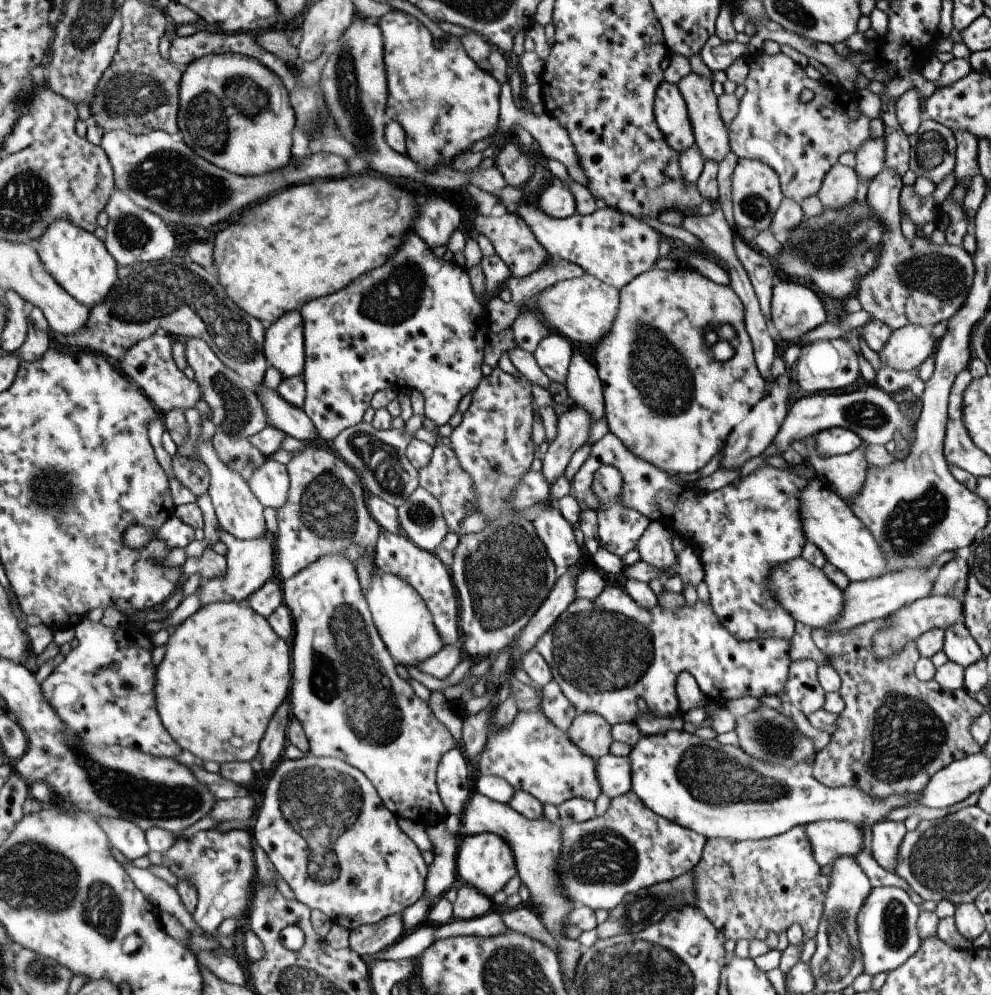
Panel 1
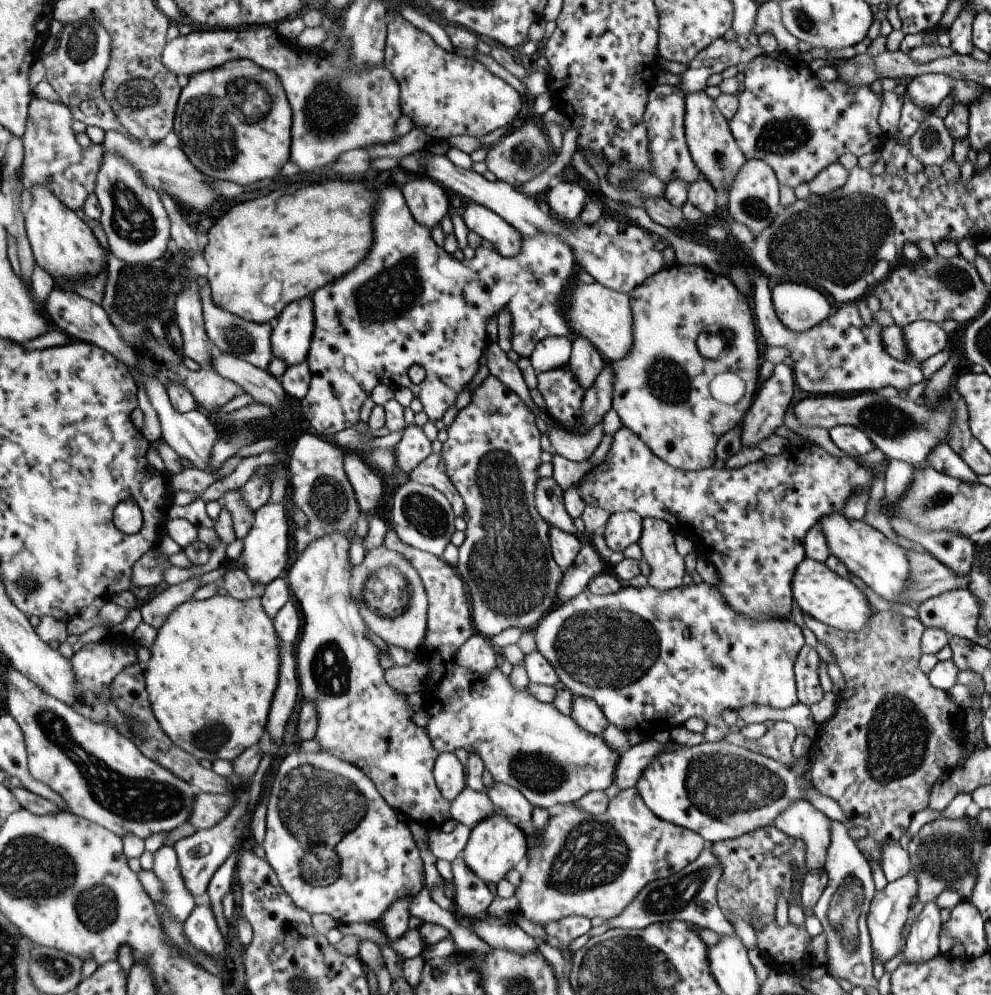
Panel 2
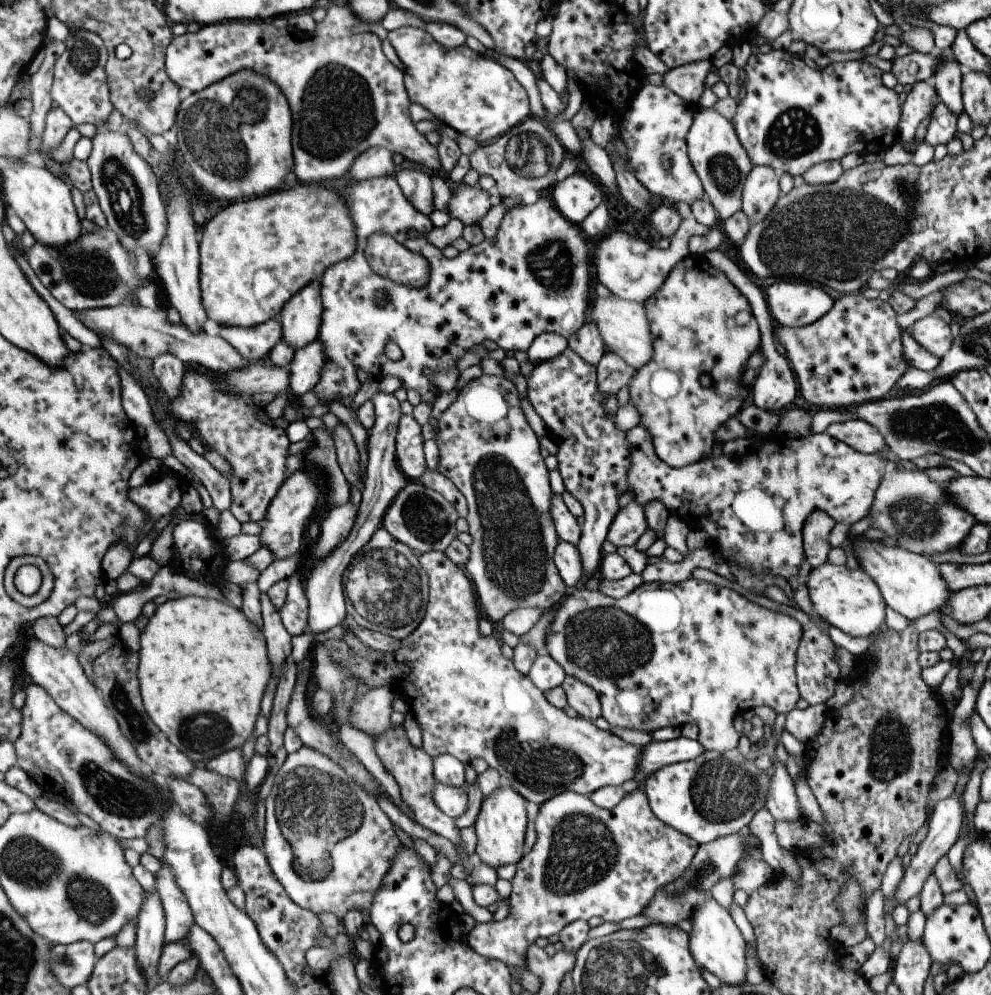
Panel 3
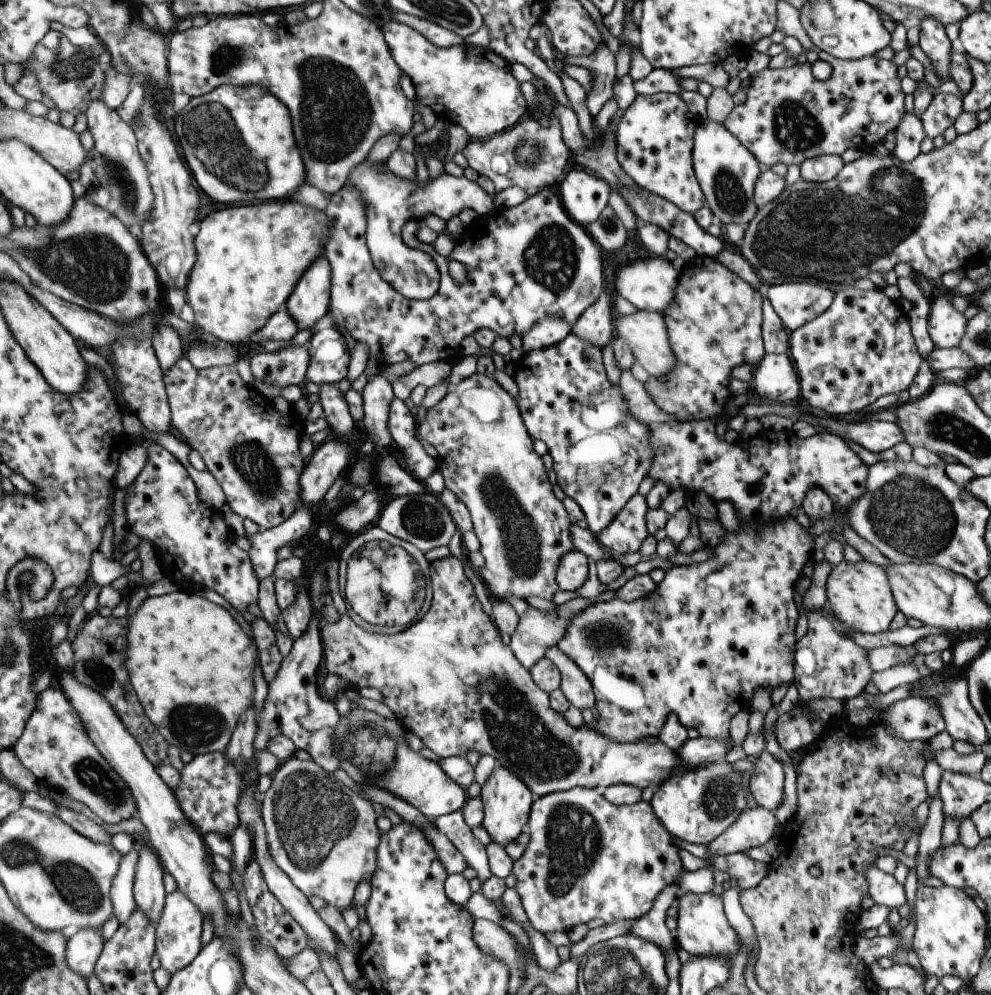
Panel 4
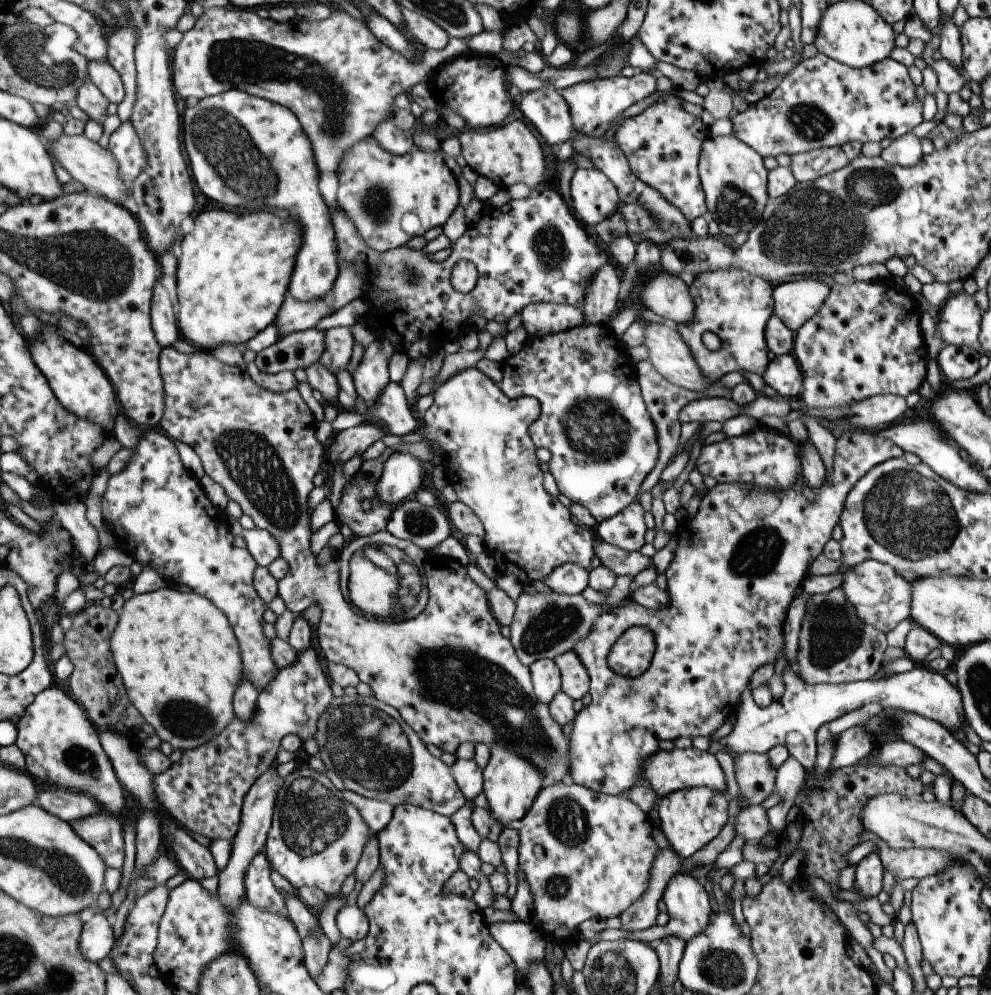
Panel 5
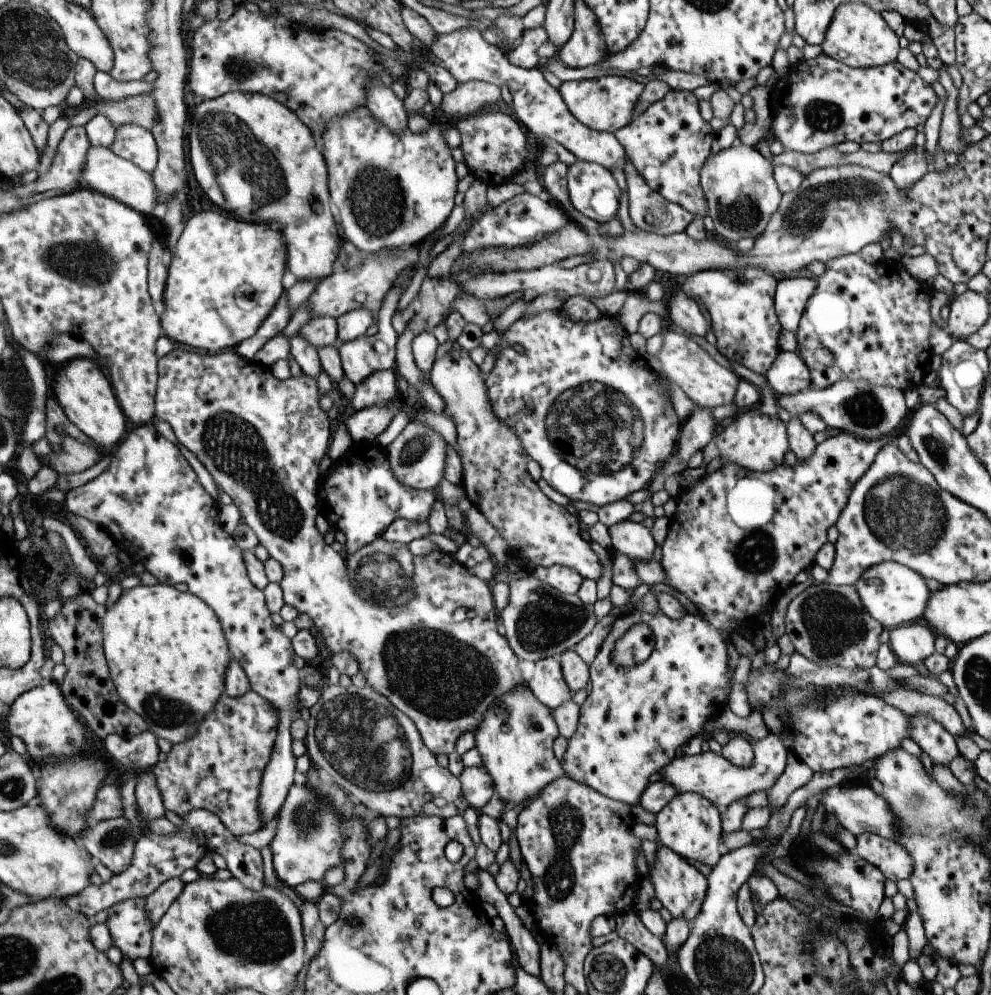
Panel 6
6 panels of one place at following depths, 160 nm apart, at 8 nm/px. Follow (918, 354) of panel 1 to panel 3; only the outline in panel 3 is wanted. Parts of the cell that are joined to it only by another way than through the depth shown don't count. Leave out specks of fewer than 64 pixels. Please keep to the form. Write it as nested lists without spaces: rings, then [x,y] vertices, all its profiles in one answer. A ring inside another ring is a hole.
[[[934,314],[912,322],[907,331],[919,346],[939,358],[949,350],[953,340],[949,325]]]

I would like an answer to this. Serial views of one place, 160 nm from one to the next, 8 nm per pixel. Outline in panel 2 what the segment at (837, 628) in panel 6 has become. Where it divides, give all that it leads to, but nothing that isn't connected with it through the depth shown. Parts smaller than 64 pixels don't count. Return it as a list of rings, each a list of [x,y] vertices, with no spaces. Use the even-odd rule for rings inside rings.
[[[805,645],[799,649],[792,669],[796,686],[796,699],[810,707],[819,702],[824,690],[818,679],[818,656],[815,650]]]

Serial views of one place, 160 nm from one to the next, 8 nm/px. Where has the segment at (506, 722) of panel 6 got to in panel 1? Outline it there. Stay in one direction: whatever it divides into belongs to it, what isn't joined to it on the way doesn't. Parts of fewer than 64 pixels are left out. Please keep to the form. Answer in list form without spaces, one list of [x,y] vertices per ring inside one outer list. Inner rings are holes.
[[[479,833],[459,838],[456,852],[456,874],[458,883],[473,887],[477,892],[491,899],[493,894],[502,890],[507,880],[515,874],[514,858],[506,842],[499,835]]]

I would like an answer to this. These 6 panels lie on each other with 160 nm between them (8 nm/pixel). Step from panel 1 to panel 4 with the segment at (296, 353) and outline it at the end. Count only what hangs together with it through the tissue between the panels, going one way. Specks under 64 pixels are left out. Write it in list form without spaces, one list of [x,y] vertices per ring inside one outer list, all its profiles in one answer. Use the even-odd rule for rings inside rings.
[[[320,254],[313,265],[299,277],[286,311],[299,330],[310,330],[329,312],[331,266],[325,254]]]

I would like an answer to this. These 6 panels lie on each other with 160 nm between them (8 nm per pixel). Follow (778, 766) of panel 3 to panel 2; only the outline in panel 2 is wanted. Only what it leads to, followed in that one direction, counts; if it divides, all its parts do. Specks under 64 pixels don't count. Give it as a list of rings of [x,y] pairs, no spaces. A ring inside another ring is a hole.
[[[792,802],[773,825],[787,836],[804,842],[804,861],[808,869],[823,868],[826,850],[830,845],[831,821],[821,814],[810,802]]]

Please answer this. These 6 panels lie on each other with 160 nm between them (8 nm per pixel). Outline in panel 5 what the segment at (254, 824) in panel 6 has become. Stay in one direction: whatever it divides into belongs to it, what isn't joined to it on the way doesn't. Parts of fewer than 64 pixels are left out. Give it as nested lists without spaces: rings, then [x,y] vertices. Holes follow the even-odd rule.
[[[309,646],[304,648],[304,651],[296,653],[294,661],[280,668],[274,680],[261,690],[252,721],[243,722],[236,716],[236,719],[217,738],[202,747],[183,751],[180,760],[172,764],[167,772],[154,776],[156,793],[161,806],[176,823],[197,835],[202,834],[212,841],[234,839],[241,829],[246,794],[259,778],[275,766],[275,754],[281,745],[282,737],[295,735],[302,743],[307,738],[313,738],[319,715],[332,699],[329,686],[313,648]]]

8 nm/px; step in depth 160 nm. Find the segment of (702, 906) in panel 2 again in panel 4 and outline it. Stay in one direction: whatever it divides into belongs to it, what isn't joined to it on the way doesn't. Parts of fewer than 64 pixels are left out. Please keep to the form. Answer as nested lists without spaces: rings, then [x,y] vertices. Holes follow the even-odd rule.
[[[757,807],[746,808],[738,819],[727,827],[719,836],[716,836],[706,846],[706,861],[735,853],[743,853],[753,847],[765,844],[774,836],[778,828],[777,818],[774,813]]]

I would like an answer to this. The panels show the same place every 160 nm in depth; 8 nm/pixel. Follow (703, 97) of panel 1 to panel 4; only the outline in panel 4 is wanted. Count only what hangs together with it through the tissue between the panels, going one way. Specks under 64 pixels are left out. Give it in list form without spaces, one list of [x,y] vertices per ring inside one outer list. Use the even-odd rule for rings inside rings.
[[[709,118],[698,120],[692,136],[692,169],[704,202],[721,224],[747,226],[758,209],[752,199],[754,180],[762,167],[723,125]]]

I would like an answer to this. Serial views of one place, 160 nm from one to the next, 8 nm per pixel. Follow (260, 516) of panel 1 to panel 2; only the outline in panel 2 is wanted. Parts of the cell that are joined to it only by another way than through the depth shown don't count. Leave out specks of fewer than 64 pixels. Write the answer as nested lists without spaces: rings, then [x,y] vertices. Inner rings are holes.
[[[142,372],[142,379],[145,383],[153,406],[157,409],[162,424],[162,438],[177,452],[183,459],[189,459],[197,469],[215,473],[212,465],[212,452],[220,437],[222,430],[211,422],[201,410],[192,410],[188,413],[180,413],[172,407],[170,396],[166,386],[157,377],[148,377]],[[234,489],[223,493],[217,501],[219,502],[220,507],[226,509],[232,517],[232,530],[235,539],[243,540],[253,528],[256,519],[256,512],[248,505],[248,502],[244,499],[240,489]]]

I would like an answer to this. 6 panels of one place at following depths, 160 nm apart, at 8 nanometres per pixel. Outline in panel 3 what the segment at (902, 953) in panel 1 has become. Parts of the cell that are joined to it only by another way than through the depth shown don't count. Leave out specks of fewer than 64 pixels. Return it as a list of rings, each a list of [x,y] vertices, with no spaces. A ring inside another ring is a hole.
[[[953,793],[949,797],[939,800],[934,805],[932,813],[927,818],[929,828],[927,828],[926,836],[918,844],[916,852],[910,856],[910,865],[904,869],[904,875],[896,884],[893,895],[891,898],[884,900],[882,910],[885,914],[890,915],[895,906],[899,906],[899,904],[904,905],[910,898],[917,898],[923,888],[922,884],[927,880],[927,877],[932,874],[934,864],[946,854],[947,850],[951,848],[951,845],[957,839],[962,821],[961,817],[963,816],[963,809],[963,805],[961,805],[961,802],[957,801]]]

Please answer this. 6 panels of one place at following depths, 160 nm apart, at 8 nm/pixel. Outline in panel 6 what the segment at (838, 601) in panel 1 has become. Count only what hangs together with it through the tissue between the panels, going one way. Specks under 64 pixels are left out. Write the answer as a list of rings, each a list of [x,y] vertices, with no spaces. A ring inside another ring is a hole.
[[[895,561],[880,562],[866,568],[853,586],[863,608],[882,628],[890,630],[907,623],[923,621],[922,612],[930,591],[925,587],[923,577],[906,566]]]

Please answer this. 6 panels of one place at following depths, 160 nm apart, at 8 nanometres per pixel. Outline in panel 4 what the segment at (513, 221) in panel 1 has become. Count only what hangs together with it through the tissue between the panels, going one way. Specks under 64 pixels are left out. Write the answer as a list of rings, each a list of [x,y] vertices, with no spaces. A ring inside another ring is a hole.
[[[366,158],[351,170],[347,184],[356,188],[364,204],[366,228],[363,238],[372,266],[395,292],[416,302],[422,302],[435,294],[440,274],[429,254],[403,244],[400,237],[403,223],[407,219],[417,219],[421,223],[430,213],[447,221],[457,216],[463,208],[471,208],[479,216],[496,210],[492,197],[475,181],[469,181],[463,176],[453,177],[443,172],[438,178],[428,178],[425,186],[419,188],[415,181],[397,178],[385,165],[371,165]]]

